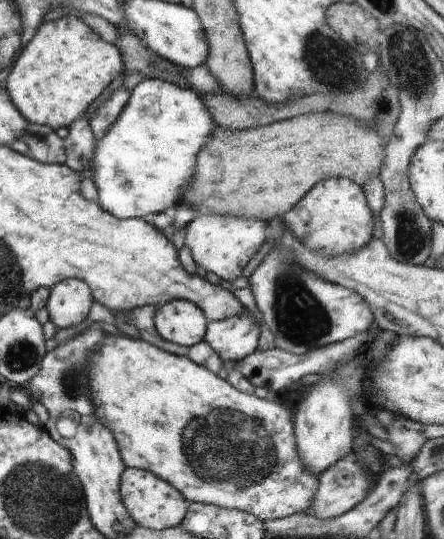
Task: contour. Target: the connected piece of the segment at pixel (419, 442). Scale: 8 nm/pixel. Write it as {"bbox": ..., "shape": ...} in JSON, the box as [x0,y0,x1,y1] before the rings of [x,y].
{"bbox":[387,415,427,466],"shape":[[[395,415],[394,424],[387,427],[389,442],[393,445],[394,456],[403,463],[402,466],[410,465],[421,452],[427,439],[423,435],[423,426],[413,422],[403,415]]]}

